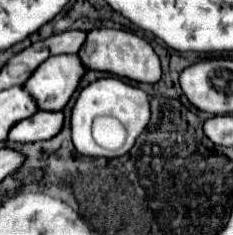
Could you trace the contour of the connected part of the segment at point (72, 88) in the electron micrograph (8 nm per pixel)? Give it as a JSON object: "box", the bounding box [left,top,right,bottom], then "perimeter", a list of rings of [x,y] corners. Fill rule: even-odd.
{"box":[24,54,88,110],"perimeter":[[[78,54],[50,56],[36,68],[24,88],[38,100],[40,110],[62,110],[78,90],[86,72],[88,68]]]}

